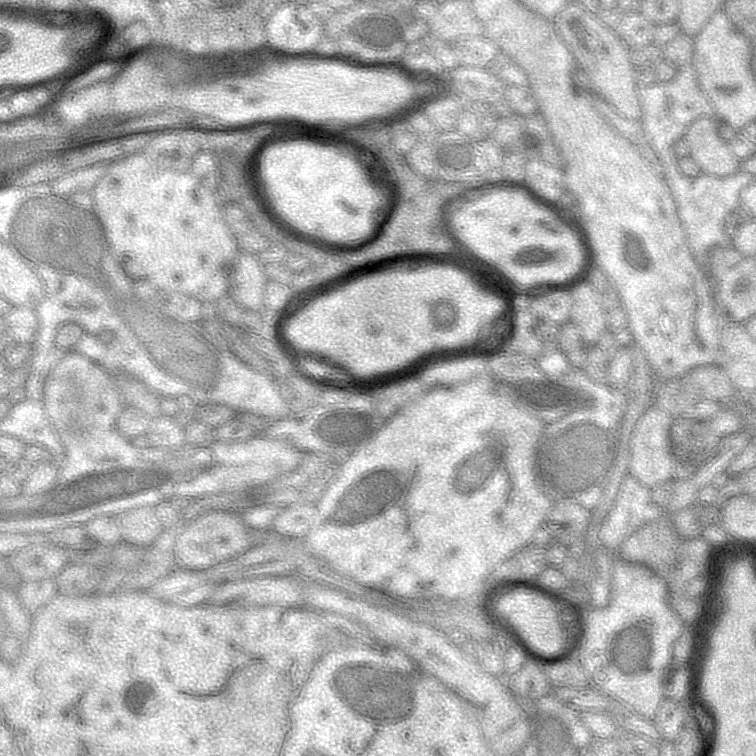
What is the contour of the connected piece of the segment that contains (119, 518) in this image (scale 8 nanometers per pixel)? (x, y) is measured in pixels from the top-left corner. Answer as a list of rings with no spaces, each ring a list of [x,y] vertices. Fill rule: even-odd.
[[[142,507],[115,516],[122,541],[136,547],[148,547],[163,531],[155,507]]]

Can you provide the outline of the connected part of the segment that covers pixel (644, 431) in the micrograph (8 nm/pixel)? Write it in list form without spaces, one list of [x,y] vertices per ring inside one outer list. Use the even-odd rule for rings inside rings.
[[[651,405],[638,419],[631,436],[629,474],[652,489],[674,479],[674,463],[670,448],[672,419],[661,408]]]

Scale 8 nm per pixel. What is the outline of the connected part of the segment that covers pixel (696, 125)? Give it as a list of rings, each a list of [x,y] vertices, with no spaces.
[[[711,117],[698,118],[685,133],[690,147],[690,157],[701,173],[727,177],[736,173],[740,161],[731,151],[729,143],[721,139]]]

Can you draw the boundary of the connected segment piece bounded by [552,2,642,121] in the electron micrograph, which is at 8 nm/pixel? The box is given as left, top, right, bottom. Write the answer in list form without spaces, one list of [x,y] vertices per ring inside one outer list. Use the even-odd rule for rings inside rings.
[[[571,2],[563,8],[552,20],[557,33],[570,49],[577,63],[588,75],[595,94],[601,96],[617,112],[630,120],[640,121],[642,108],[636,92],[636,81],[634,79],[634,65],[630,60],[630,49],[623,43],[615,31],[603,25],[597,17],[589,14],[579,2]]]

